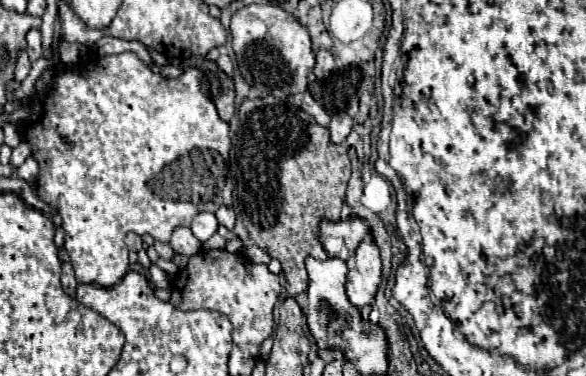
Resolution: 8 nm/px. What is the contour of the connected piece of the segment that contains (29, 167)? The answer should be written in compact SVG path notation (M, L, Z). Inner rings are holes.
M28 156L26 162L16 170L16 176L30 182L34 186L34 180L36 180L36 174L38 174L38 164L34 160L34 156Z

